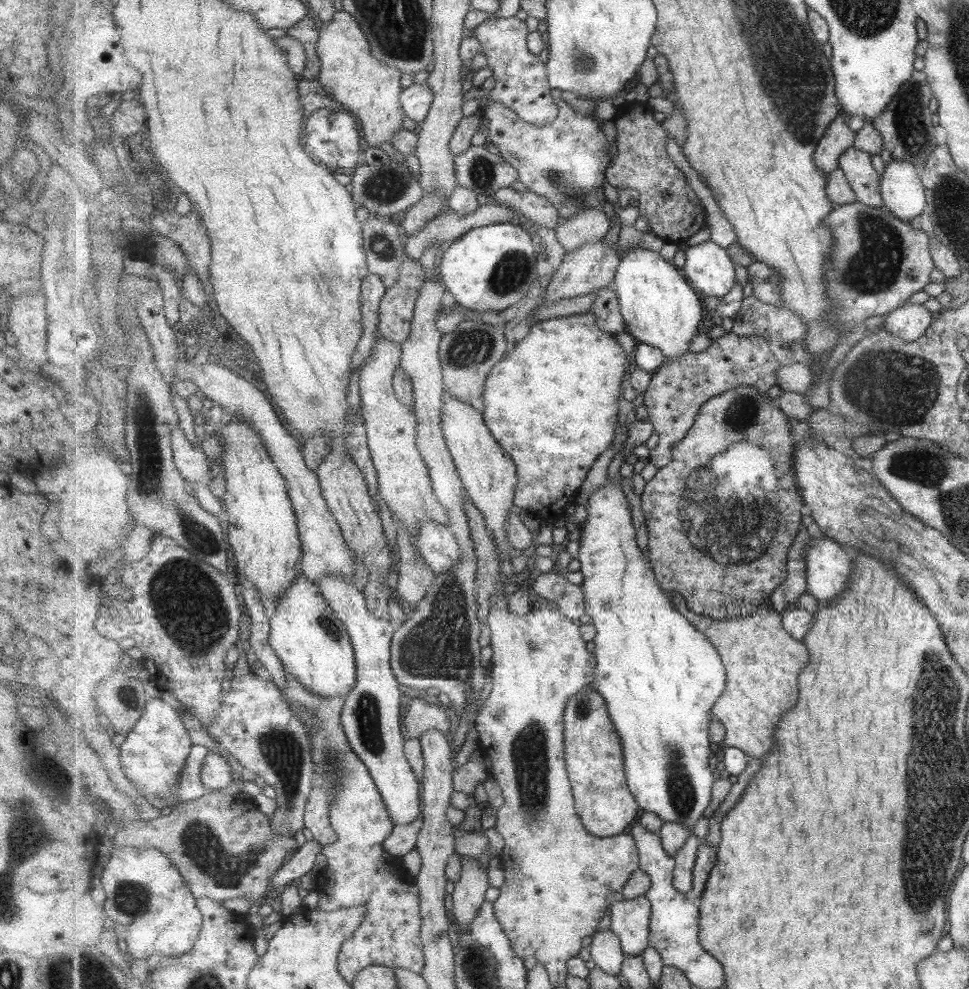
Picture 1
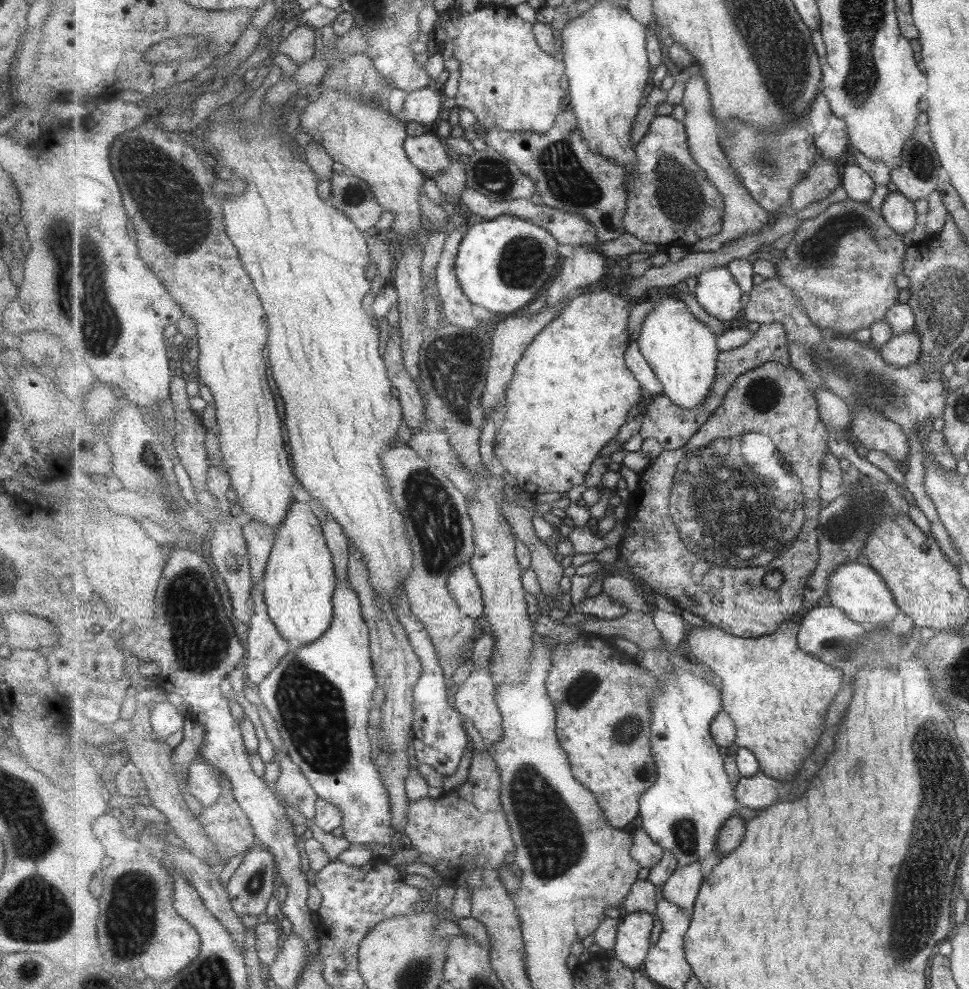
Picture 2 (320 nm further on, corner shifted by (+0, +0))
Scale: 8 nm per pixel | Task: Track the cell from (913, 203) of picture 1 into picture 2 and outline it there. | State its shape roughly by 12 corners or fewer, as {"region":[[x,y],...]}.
{"region":[[889,192],[880,214],[899,234],[915,226],[913,204]]}

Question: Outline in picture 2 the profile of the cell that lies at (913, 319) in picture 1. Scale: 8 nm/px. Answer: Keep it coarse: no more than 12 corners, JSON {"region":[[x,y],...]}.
{"region":[[913,330],[892,336],[877,351],[891,366],[921,356]]}

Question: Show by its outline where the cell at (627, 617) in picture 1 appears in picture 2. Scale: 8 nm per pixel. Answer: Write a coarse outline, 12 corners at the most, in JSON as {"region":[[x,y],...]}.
{"region":[[659,678],[659,780],[642,827],[678,866],[718,850],[738,810],[710,731],[720,683]]}

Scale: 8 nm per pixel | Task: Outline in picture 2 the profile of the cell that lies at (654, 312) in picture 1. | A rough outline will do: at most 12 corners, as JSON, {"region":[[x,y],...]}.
{"region":[[680,299],[646,316],[641,352],[677,406],[718,376],[718,336]]}

